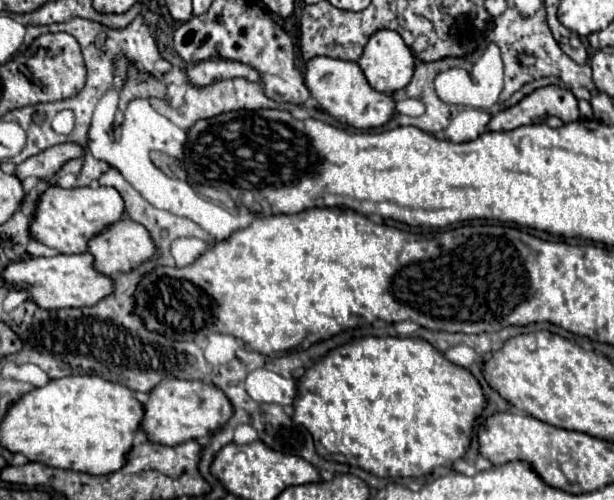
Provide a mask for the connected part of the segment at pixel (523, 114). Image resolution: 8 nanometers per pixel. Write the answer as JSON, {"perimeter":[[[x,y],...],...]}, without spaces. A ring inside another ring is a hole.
{"perimeter":[[[549,85],[533,91],[517,105],[495,113],[487,125],[487,131],[511,131],[521,125],[543,123],[551,116],[559,117],[563,123],[573,123],[579,119],[577,99],[565,87]]]}

